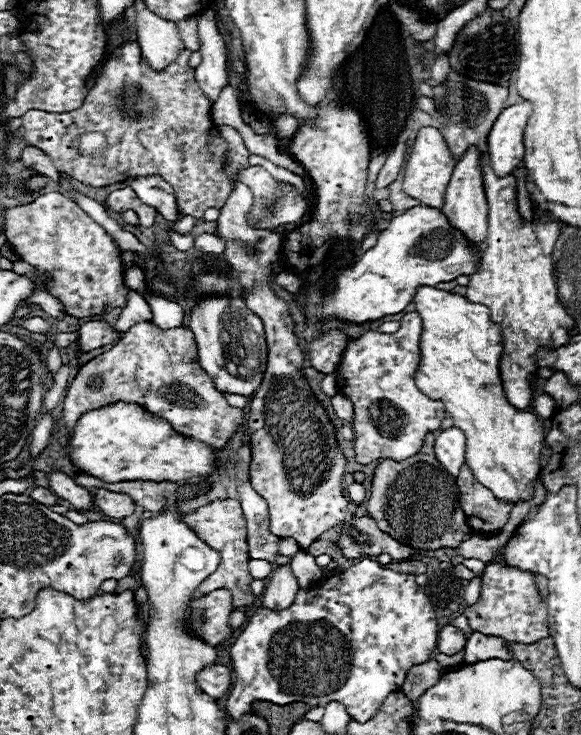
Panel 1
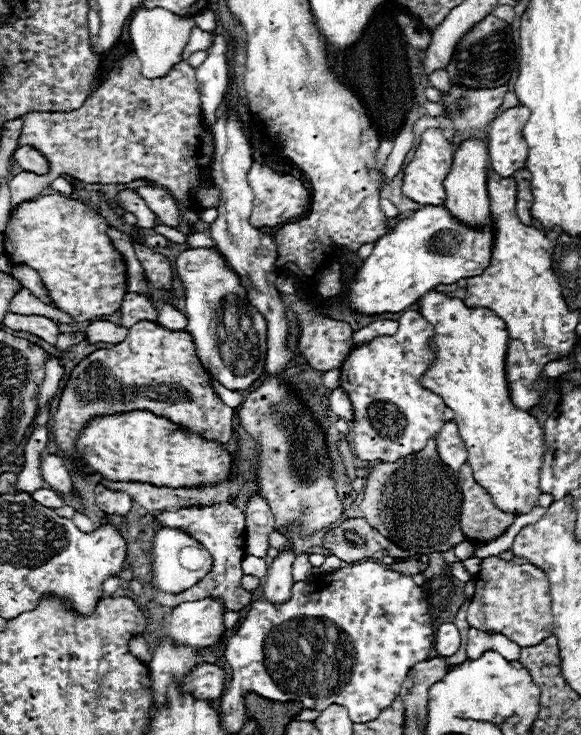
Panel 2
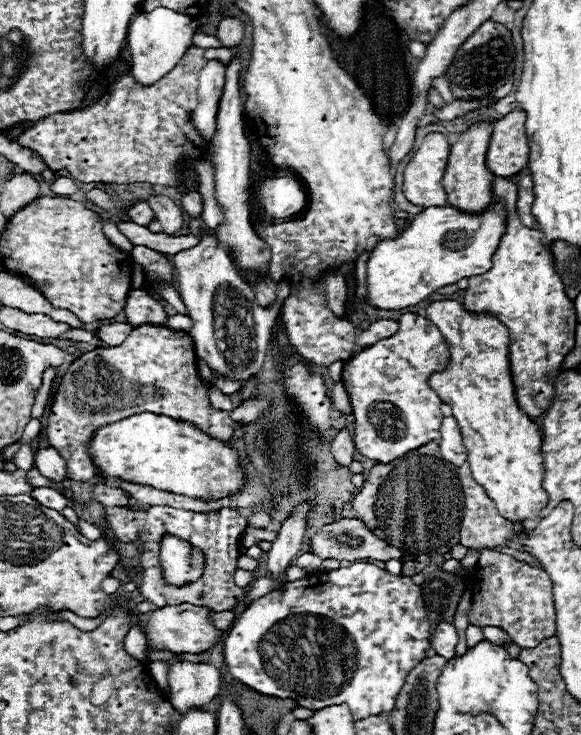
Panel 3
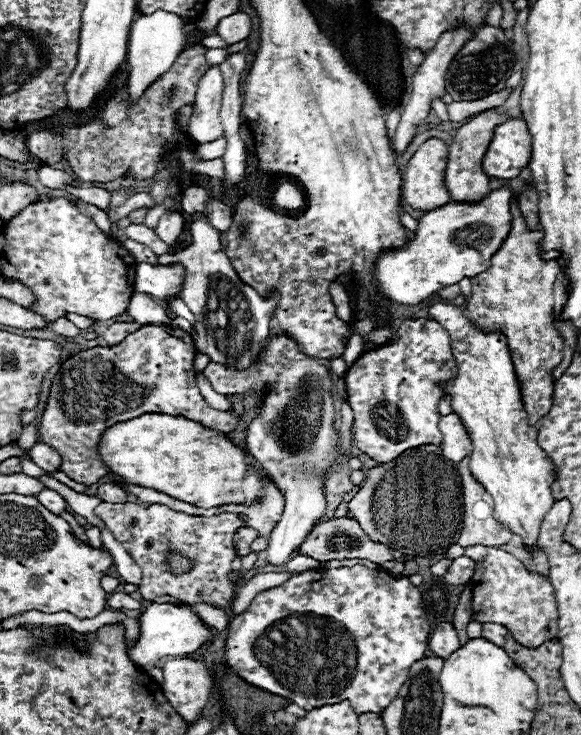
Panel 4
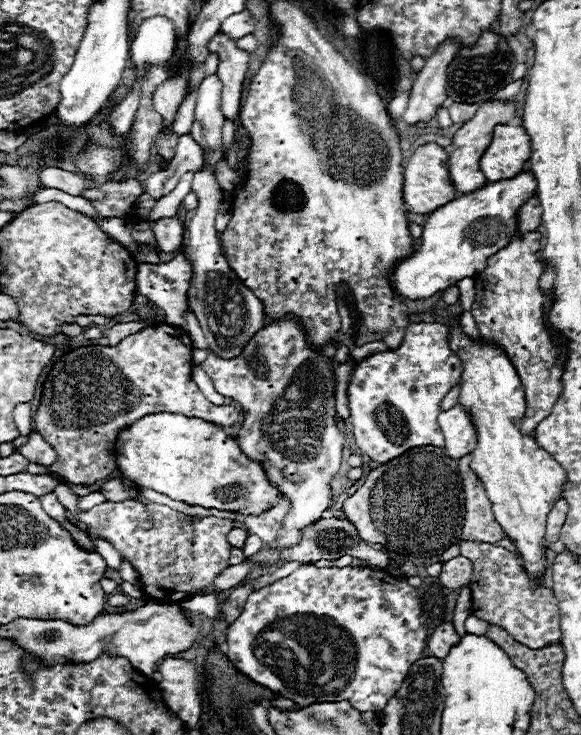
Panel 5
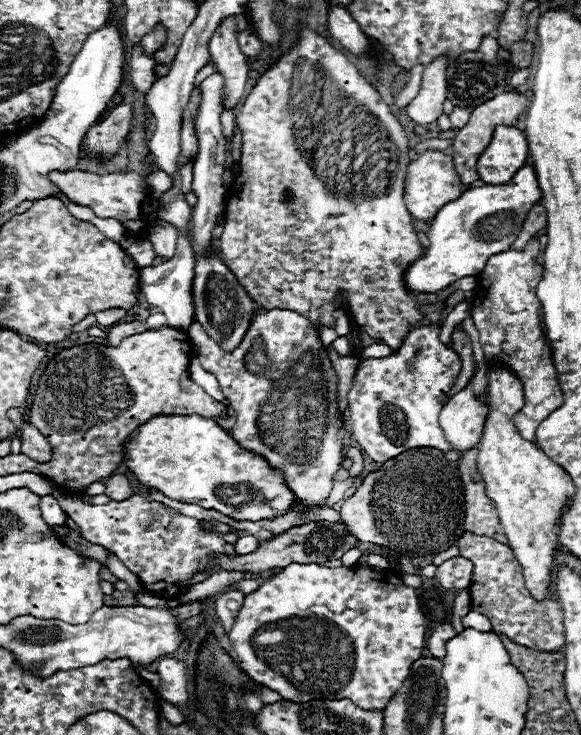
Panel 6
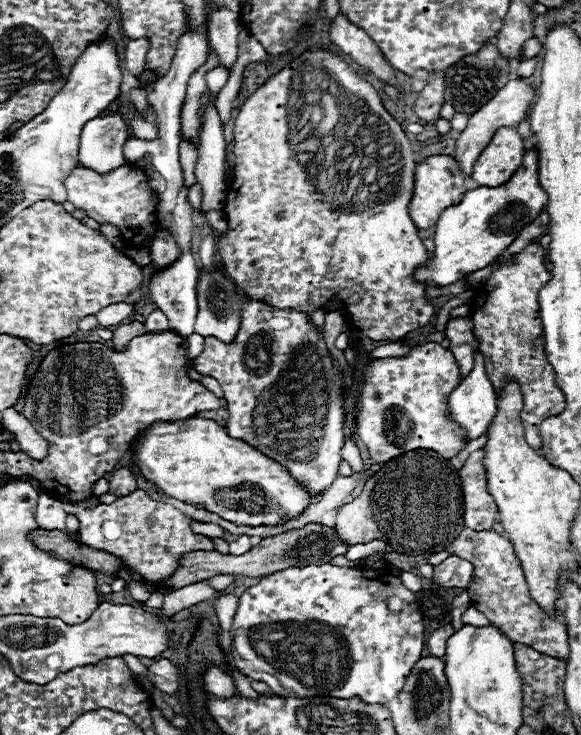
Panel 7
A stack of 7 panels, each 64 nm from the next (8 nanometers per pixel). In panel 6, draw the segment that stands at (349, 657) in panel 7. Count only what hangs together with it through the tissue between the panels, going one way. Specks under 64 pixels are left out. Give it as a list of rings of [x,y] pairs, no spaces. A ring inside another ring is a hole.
[[[290,564],[290,566],[284,568],[282,574],[278,574],[272,580],[268,580],[266,584],[262,584],[256,592],[246,594],[244,606],[240,608],[240,612],[236,616],[232,630],[228,632],[230,646],[232,646],[234,654],[238,656],[238,658],[234,658],[238,662],[238,668],[242,668],[254,682],[272,688],[282,698],[292,700],[292,702],[310,702],[310,700],[320,700],[320,698],[326,698],[326,700],[348,698],[352,702],[356,702],[364,710],[382,710],[382,708],[386,708],[388,700],[400,690],[402,682],[406,680],[406,676],[410,672],[410,666],[422,656],[424,636],[426,636],[426,618],[424,618],[424,614],[422,614],[422,610],[418,606],[418,596],[416,596],[414,588],[408,588],[396,576],[382,574],[380,570],[374,570],[374,568],[372,570],[370,568],[360,568],[360,566],[356,566],[356,568],[354,566],[352,568],[344,568],[344,566],[326,568],[326,566],[318,566],[318,564]],[[286,616],[292,618],[292,634],[280,634],[280,630],[274,628],[274,624],[278,624],[278,620],[284,620]],[[262,630],[276,630],[276,644],[272,644],[272,646],[256,646],[254,644],[254,636],[258,632],[262,632]]]

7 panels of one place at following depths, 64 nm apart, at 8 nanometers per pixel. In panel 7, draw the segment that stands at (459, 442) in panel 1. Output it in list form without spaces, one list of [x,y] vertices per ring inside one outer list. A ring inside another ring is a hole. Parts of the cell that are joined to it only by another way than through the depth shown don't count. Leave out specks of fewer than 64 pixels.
[[[478,350],[474,368],[466,380],[450,394],[446,416],[452,418],[466,434],[466,440],[482,436],[496,414],[496,394],[484,372],[484,356]]]

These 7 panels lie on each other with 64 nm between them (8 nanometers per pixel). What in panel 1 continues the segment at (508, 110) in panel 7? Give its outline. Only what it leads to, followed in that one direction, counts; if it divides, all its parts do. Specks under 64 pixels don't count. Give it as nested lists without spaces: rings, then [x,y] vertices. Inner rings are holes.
[[[468,148],[462,156],[462,160],[456,164],[448,188],[446,188],[446,196],[444,196],[444,206],[440,208],[442,214],[448,218],[448,222],[462,232],[462,236],[474,244],[474,246],[482,246],[486,240],[486,230],[488,230],[488,202],[486,202],[486,194],[484,194],[484,184],[482,184],[482,170],[480,170],[480,152],[476,148]]]

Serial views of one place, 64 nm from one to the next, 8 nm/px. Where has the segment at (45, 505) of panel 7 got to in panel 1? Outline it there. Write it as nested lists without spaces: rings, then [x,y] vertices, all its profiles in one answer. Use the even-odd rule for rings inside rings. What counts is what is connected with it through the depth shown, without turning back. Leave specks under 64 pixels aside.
[[[38,486],[38,488],[34,488],[34,490],[30,492],[30,496],[32,496],[34,500],[38,500],[40,504],[46,504],[46,506],[54,506],[54,504],[56,504],[56,494],[54,494],[50,488]]]

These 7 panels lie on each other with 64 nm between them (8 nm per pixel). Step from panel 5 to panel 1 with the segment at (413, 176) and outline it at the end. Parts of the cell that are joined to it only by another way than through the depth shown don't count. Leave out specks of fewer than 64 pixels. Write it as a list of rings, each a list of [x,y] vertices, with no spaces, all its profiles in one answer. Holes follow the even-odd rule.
[[[424,126],[418,130],[418,136],[414,140],[414,146],[410,150],[410,158],[404,166],[404,192],[416,200],[420,200],[426,206],[442,208],[444,204],[444,192],[450,182],[452,170],[456,162],[448,150],[448,144],[444,142],[444,136],[438,128]]]

